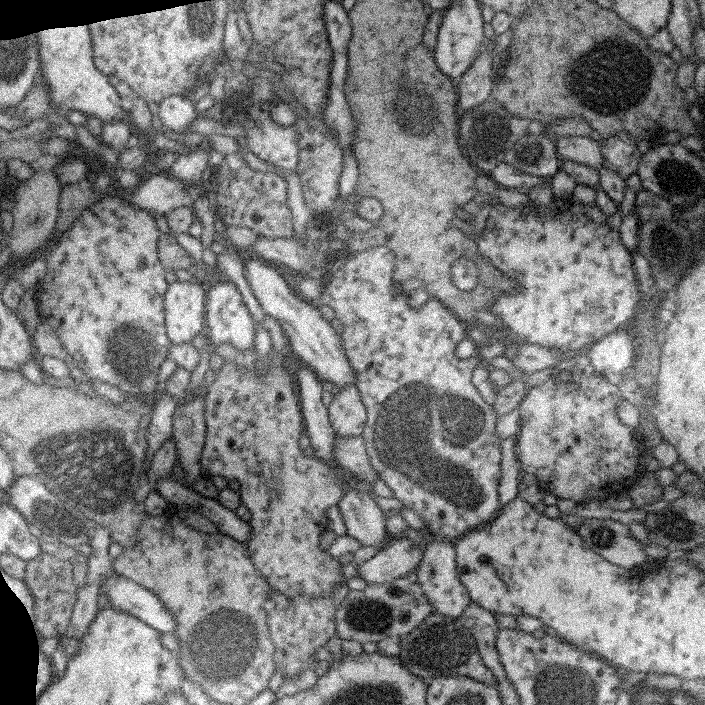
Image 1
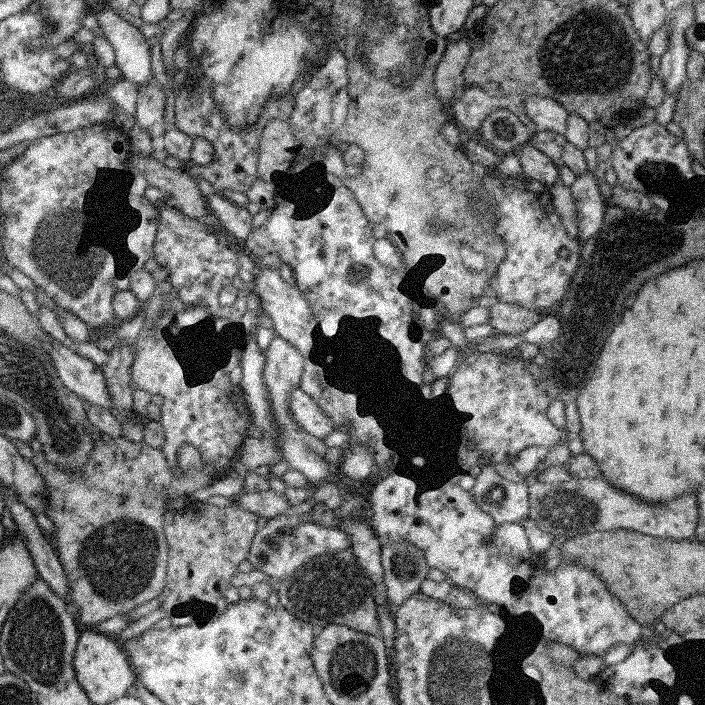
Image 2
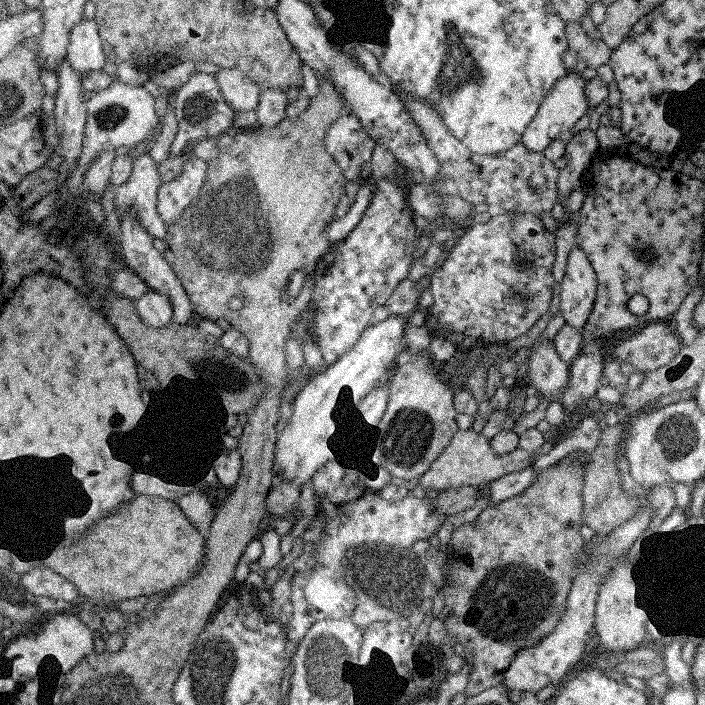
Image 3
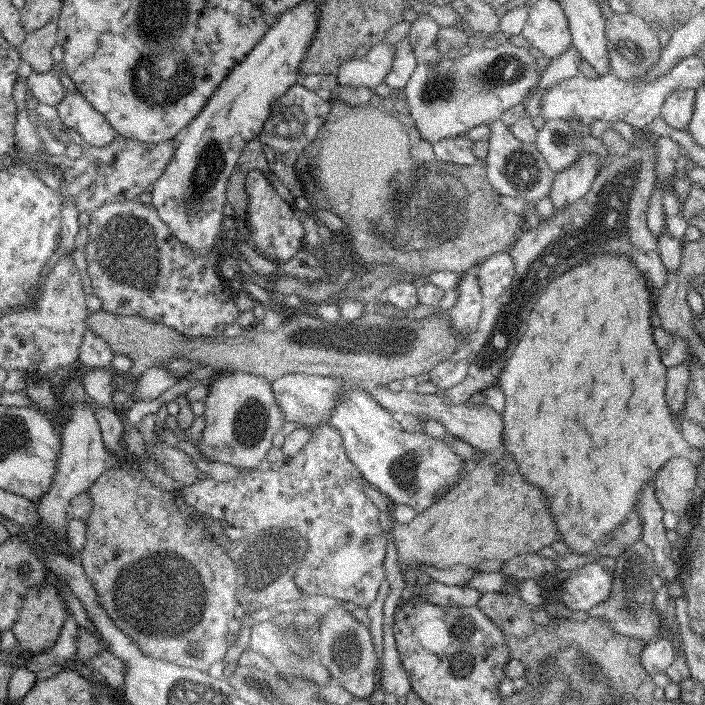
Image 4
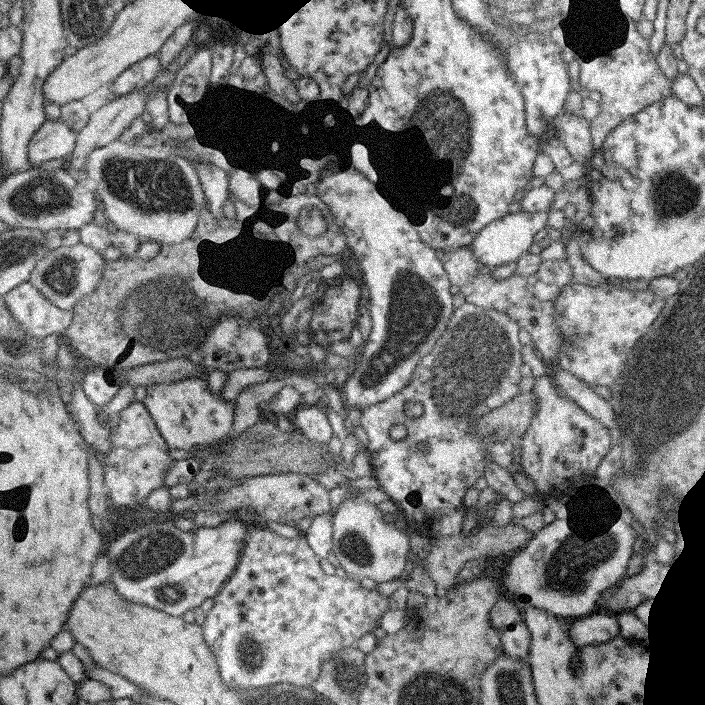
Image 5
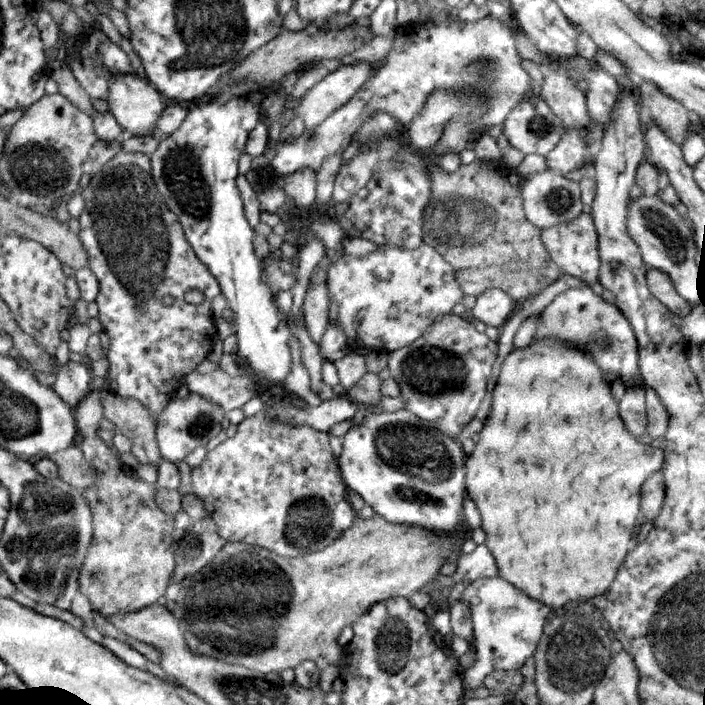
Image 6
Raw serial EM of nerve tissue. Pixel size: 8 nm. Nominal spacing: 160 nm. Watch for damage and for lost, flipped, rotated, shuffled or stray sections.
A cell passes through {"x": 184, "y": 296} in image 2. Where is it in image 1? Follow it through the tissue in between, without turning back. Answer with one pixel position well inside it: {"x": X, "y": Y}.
{"x": 228, "y": 320}

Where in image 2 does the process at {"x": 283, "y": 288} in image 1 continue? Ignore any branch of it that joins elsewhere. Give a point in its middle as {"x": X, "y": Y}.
{"x": 292, "y": 317}

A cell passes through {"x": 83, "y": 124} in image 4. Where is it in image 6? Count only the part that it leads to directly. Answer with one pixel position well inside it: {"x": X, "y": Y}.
{"x": 138, "y": 107}

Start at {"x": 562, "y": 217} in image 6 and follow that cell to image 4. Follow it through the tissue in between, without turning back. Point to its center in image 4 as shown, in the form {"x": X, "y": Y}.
{"x": 517, "y": 170}

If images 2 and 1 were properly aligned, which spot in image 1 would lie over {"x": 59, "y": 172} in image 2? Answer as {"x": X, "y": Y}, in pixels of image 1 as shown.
{"x": 100, "y": 277}

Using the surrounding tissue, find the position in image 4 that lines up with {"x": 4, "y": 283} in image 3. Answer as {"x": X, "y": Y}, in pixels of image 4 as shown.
{"x": 636, "y": 231}

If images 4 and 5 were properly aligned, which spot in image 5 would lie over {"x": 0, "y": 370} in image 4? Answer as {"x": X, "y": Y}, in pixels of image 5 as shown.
{"x": 602, "y": 473}

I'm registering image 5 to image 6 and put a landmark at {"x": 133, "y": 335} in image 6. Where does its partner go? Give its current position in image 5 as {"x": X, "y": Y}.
{"x": 445, "y": 487}

